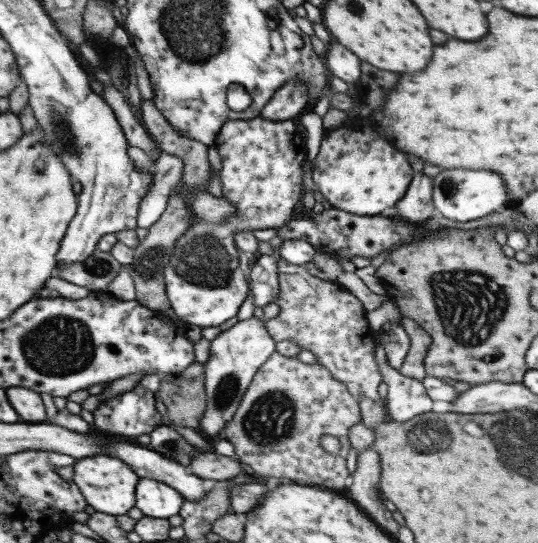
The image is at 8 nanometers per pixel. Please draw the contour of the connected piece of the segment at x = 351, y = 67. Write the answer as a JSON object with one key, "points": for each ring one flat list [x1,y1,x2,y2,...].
{"points":[[334,41,328,45,324,61,330,75,335,75,346,83,356,81,360,75,360,59]]}

